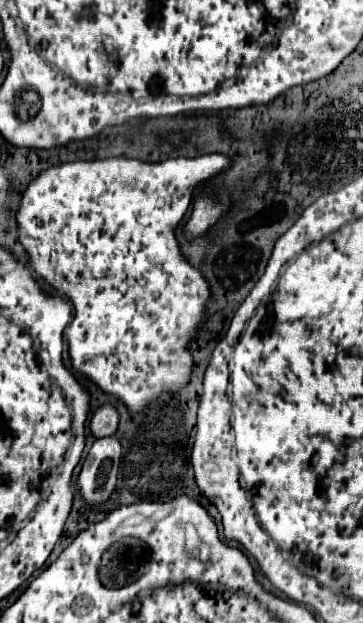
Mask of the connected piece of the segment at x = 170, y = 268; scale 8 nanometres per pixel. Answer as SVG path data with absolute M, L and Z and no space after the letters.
M204 154L200 158L172 158L172 160L164 160L158 164L148 164L148 162L130 160L130 158L106 158L106 160L92 160L92 162L78 160L78 162L68 162L68 164L42 172L38 178L34 178L30 182L30 186L22 198L22 204L18 210L20 242L22 242L24 250L30 254L30 258L36 260L36 274L40 278L44 278L48 284L52 284L60 294L68 296L74 304L76 314L68 328L68 348L70 348L68 352L72 358L72 366L78 372L92 378L92 382L96 382L104 392L110 392L110 394L118 396L120 400L124 400L124 404L128 406L128 410L132 414L142 412L148 406L148 402L158 398L160 392L174 394L188 384L192 356L188 354L186 346L194 338L196 328L206 320L204 304L210 298L210 286L206 284L202 274L194 266L186 264L186 260L182 258L178 242L174 238L174 228L184 218L184 214L192 202L192 192L198 188L198 184L202 184L204 180L210 180L218 172L226 170L228 164L230 164L230 158L226 158L222 154Z

